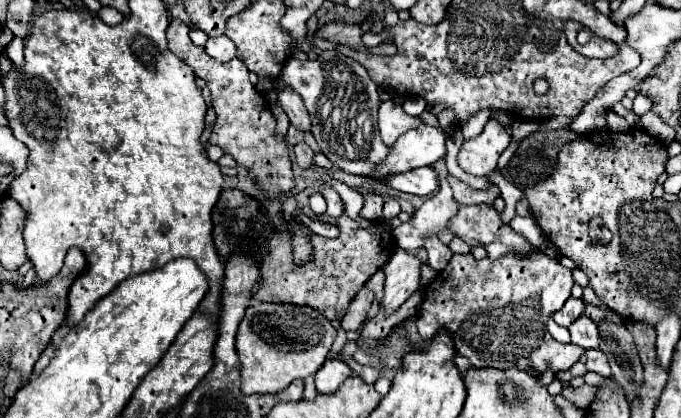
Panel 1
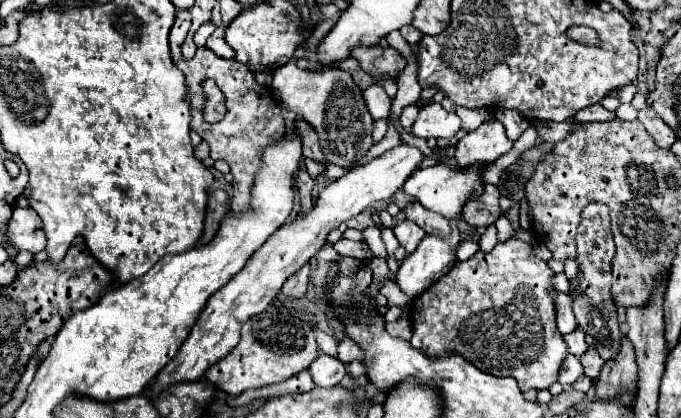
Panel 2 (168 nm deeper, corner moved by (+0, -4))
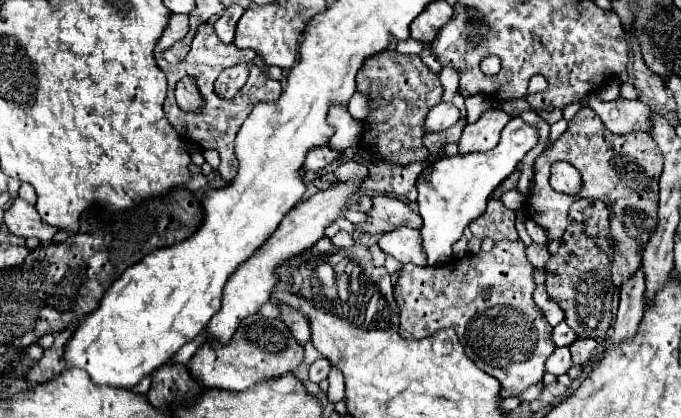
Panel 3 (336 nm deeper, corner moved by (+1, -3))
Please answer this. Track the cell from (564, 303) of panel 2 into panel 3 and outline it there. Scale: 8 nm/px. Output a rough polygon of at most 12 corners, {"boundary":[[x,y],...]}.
{"boundary":[[544,284],[536,286],[534,302],[546,320],[556,326],[564,320],[562,308],[546,294]]}

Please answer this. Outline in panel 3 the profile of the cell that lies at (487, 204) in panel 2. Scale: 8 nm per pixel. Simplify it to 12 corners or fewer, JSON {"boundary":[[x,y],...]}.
{"boundary":[[490,200],[482,216],[470,222],[476,238],[518,240],[516,214]]}

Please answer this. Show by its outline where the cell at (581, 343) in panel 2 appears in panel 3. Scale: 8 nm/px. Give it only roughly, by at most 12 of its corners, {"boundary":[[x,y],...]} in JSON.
{"boundary":[[560,322],[552,330],[556,346],[570,346],[574,342],[574,330]]}

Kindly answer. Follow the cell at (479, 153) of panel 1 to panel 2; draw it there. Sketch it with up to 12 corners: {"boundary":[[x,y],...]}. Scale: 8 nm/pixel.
{"boundary":[[485,121],[455,145],[459,167],[487,165],[511,151],[497,121]]}

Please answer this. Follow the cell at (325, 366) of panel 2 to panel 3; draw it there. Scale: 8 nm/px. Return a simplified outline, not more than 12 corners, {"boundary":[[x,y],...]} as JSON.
{"boundary":[[318,358],[310,366],[310,380],[320,384],[330,372],[330,362]]}

